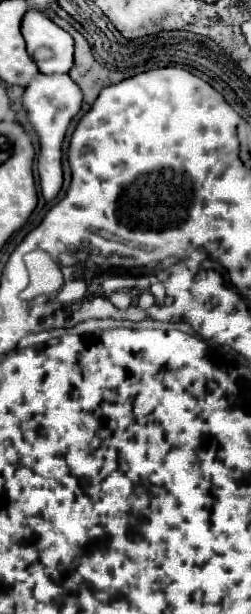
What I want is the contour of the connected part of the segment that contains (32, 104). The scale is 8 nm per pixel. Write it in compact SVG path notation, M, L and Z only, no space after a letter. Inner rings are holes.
M37 74L31 84L25 88L23 94L23 106L27 110L29 122L33 124L35 132L39 134L41 140L41 154L37 160L37 170L39 170L39 180L41 180L41 194L47 202L51 202L57 192L61 190L63 184L63 168L61 168L61 150L63 150L63 138L65 132L71 124L71 120L77 116L81 110L83 94L79 86L67 76L67 74ZM61 172L61 176L59 176Z

